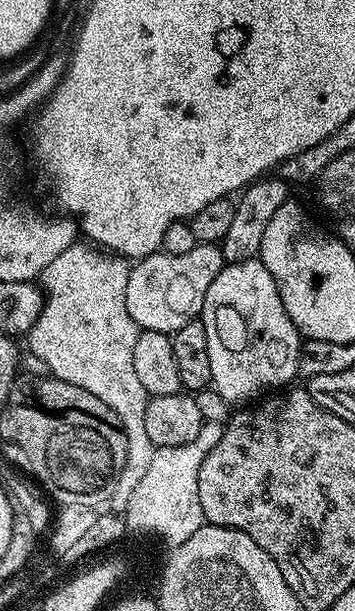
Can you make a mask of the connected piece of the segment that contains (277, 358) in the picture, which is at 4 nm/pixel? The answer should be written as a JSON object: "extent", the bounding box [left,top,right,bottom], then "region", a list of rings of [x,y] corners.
{"extent":[200,258,302,404],"region":[[[248,258],[244,262],[229,262],[221,268],[218,276],[214,276],[214,284],[210,284],[206,291],[200,318],[206,328],[206,345],[210,351],[211,389],[216,390],[222,400],[230,404],[248,404],[259,399],[263,390],[276,392],[295,383],[292,381],[297,381],[302,335],[290,316],[286,316],[286,308],[282,308],[274,276],[270,276],[270,272],[266,272],[264,265],[256,258]]]}

